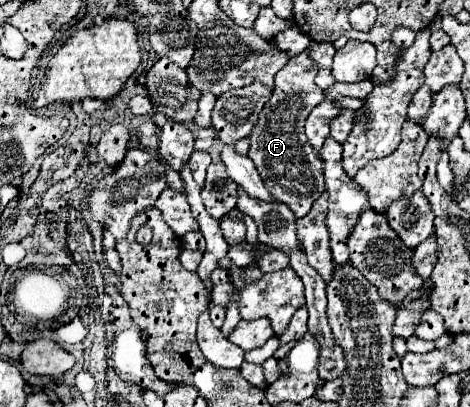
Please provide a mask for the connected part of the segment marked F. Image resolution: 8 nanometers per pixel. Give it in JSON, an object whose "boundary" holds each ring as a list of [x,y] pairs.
{"boundary":[[[307,51],[291,57],[289,63],[277,73],[273,97],[261,111],[261,117],[249,135],[249,159],[257,165],[257,171],[273,199],[285,203],[295,217],[305,217],[313,201],[325,191],[323,161],[319,159],[319,151],[313,151],[305,135],[307,115],[325,99],[323,91],[313,81],[317,69],[319,67]]]}

